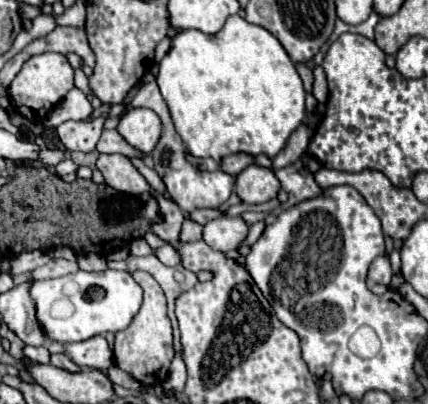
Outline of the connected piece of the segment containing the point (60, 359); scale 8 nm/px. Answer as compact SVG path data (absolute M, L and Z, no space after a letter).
M64 353L60 355L52 355L52 365L54 367L62 367L62 369L70 369L70 371L82 371L76 363L72 363Z

